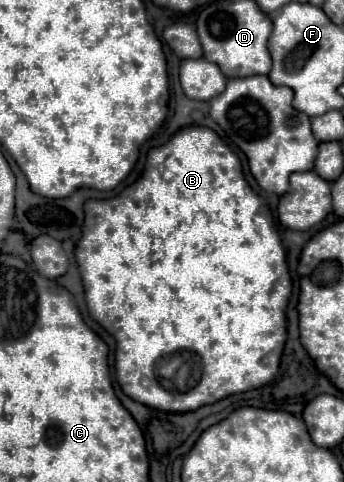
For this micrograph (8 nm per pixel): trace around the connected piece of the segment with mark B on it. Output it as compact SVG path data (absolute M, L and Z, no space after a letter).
M184 127L166 145L156 147L148 153L146 171L134 185L126 187L118 197L108 201L90 199L84 205L84 229L82 239L76 245L76 261L82 273L86 303L90 317L100 323L116 339L116 377L122 391L138 403L152 409L162 409L168 413L186 413L202 405L216 403L228 395L256 389L270 383L280 365L280 355L286 341L286 303L292 291L292 281L288 275L286 253L280 235L274 227L274 217L270 207L262 197L258 197L248 181L236 153L206 127Z

